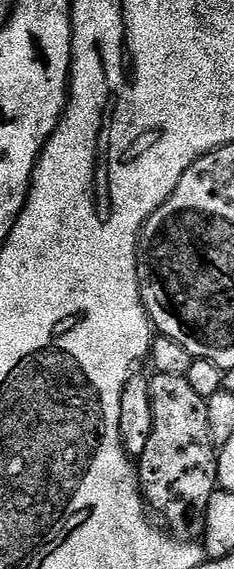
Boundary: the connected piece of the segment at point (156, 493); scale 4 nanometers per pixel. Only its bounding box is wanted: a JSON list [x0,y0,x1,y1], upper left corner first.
[139,374,217,537]

